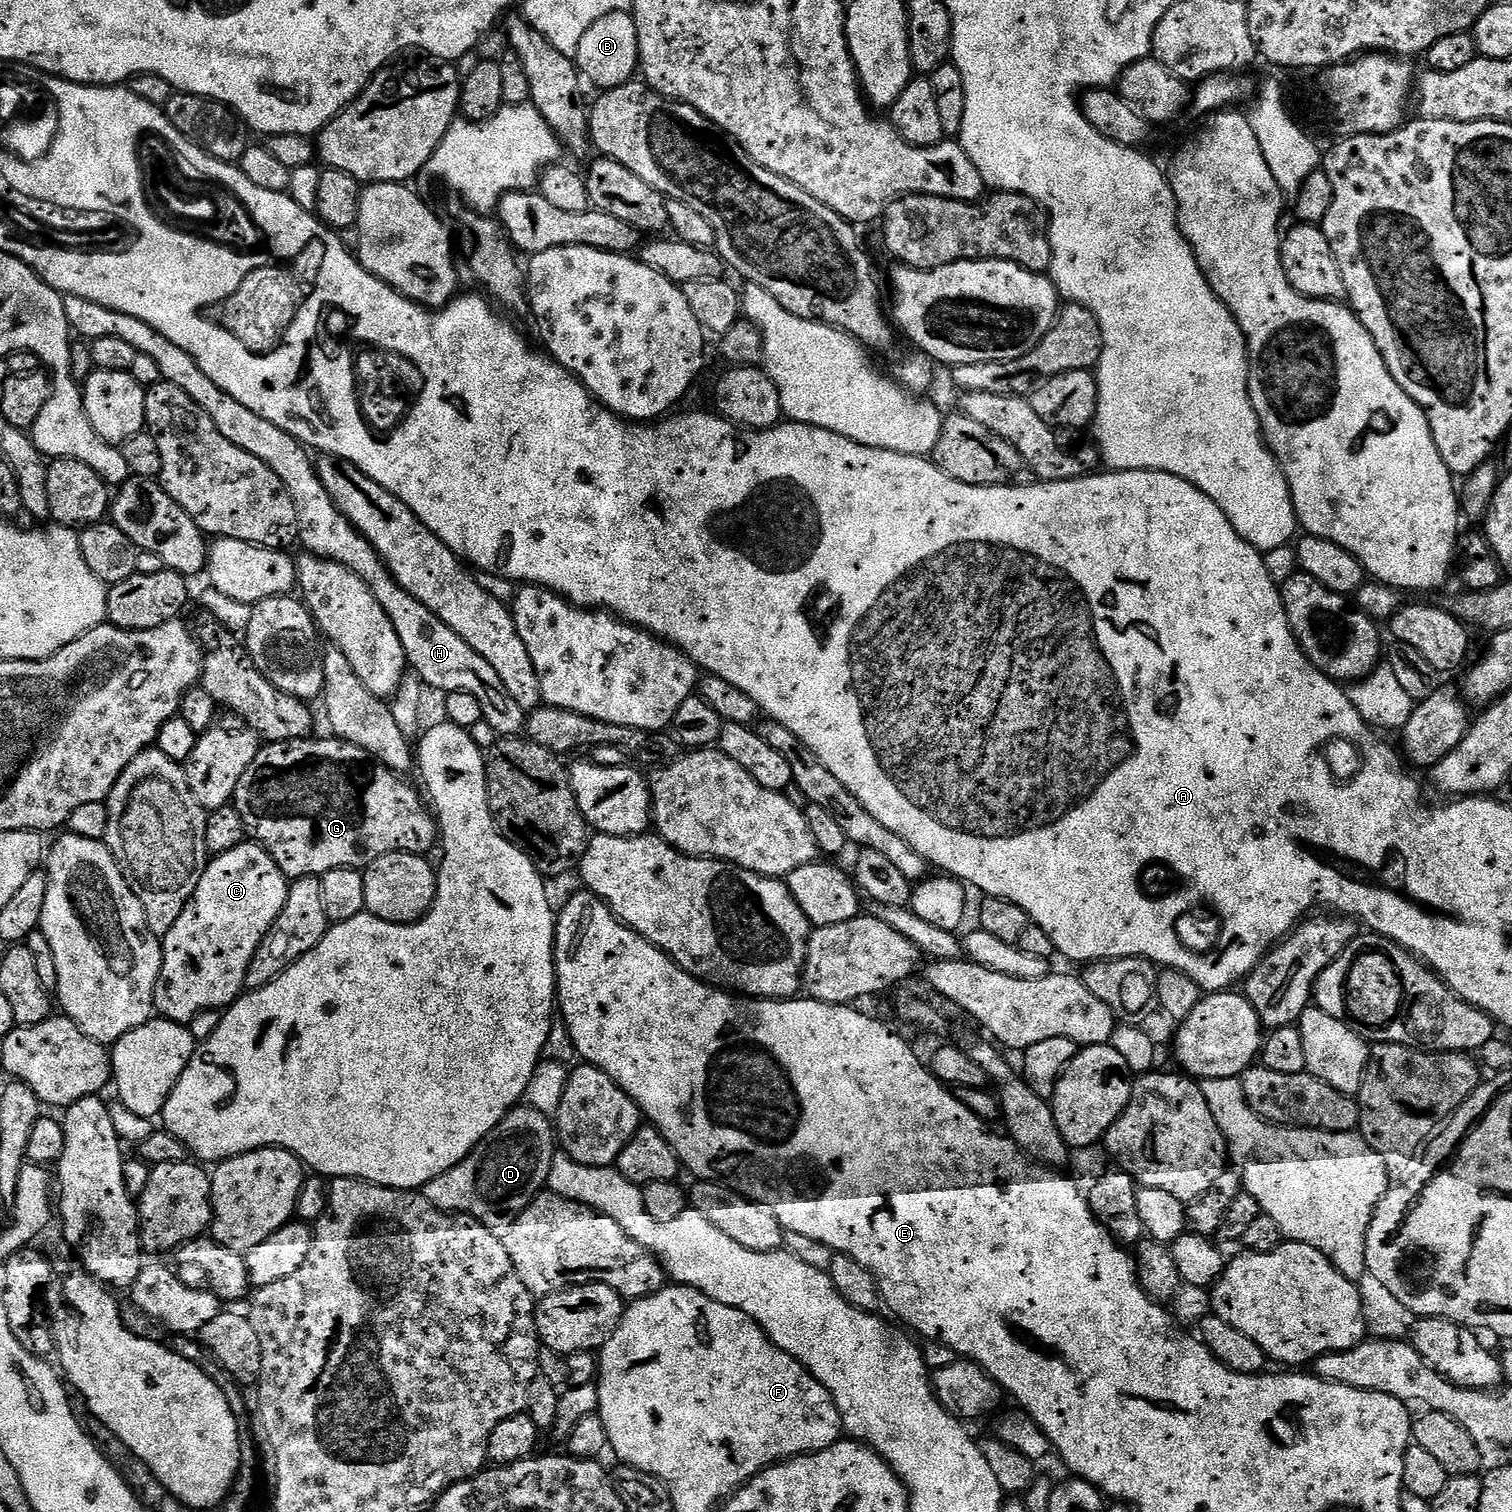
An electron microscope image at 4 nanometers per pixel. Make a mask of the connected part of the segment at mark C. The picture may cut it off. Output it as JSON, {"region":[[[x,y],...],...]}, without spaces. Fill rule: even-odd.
{"region":[[[255,842],[239,844],[234,850],[209,859],[198,882],[198,890],[194,890],[178,922],[174,922],[162,938],[164,957],[154,990],[155,1011],[167,1020],[188,1026],[198,1014],[227,1009],[228,1005],[239,1000],[245,991],[246,970],[274,918],[282,914],[289,887],[289,877],[276,865],[274,858],[270,858],[267,850]]]}

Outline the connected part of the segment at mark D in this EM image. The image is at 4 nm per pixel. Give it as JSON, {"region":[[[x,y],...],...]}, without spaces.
{"region":[[[517,1106],[494,1126],[478,1142],[478,1146],[462,1162],[458,1162],[448,1172],[438,1174],[430,1182],[423,1186],[423,1194],[426,1202],[430,1202],[440,1212],[459,1214],[461,1216],[473,1216],[486,1230],[490,1230],[496,1236],[503,1237],[505,1232],[514,1226],[514,1222],[524,1213],[526,1206],[538,1195],[545,1191],[548,1175],[550,1174],[550,1162],[558,1151],[558,1137],[553,1121],[543,1116],[538,1110],[527,1106]]]}

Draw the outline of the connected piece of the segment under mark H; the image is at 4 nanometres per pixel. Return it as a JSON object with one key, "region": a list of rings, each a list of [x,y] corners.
{"region":[[[64,296],[64,309],[69,329],[81,341],[91,342],[107,336],[122,338],[129,346],[134,346],[137,353],[154,358],[161,377],[167,383],[178,386],[178,390],[186,390],[186,394],[190,394],[190,398],[194,398],[194,402],[198,402],[198,406],[210,414],[214,426],[218,426],[219,432],[229,442],[234,442],[234,446],[242,446],[242,450],[246,450],[246,454],[254,454],[254,458],[262,458],[262,462],[266,462],[266,466],[270,466],[270,470],[282,478],[282,486],[290,490],[290,498],[294,498],[294,510],[298,510],[299,543],[304,544],[303,551],[346,566],[358,574],[366,586],[370,586],[374,598],[378,598],[378,606],[386,610],[390,622],[394,622],[394,630],[398,630],[398,638],[402,638],[402,650],[411,671],[416,671],[415,675],[425,685],[428,683],[430,687],[437,688],[440,694],[474,694],[474,698],[478,698],[478,706],[482,706],[484,724],[492,727],[497,737],[516,738],[523,733],[526,714],[522,706],[518,706],[518,702],[506,694],[506,686],[502,686],[502,678],[498,678],[494,671],[493,661],[487,660],[483,651],[466,646],[466,642],[462,642],[462,638],[458,638],[458,634],[454,634],[454,630],[450,630],[442,618],[426,610],[422,602],[415,600],[406,590],[402,590],[402,586],[396,584],[392,571],[385,566],[384,559],[377,554],[374,546],[336,509],[336,503],[330,498],[326,486],[322,486],[322,478],[318,478],[313,457],[308,457],[309,449],[298,438],[286,434],[286,430],[274,426],[274,422],[266,422],[266,418],[261,418],[259,414],[254,414],[254,410],[242,406],[242,402],[230,398],[226,390],[214,386],[214,382],[202,374],[194,358],[186,354],[186,350],[174,346],[170,338],[158,334],[158,330],[146,322],[77,296]]]}

